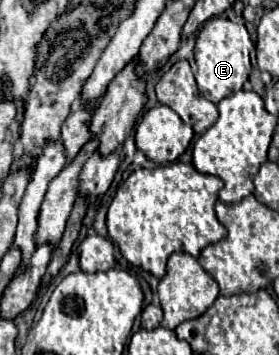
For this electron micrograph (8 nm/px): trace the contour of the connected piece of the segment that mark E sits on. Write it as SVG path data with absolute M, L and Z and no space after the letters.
M221 17L209 19L201 27L197 35L197 43L195 43L195 63L199 67L197 85L199 85L201 94L211 99L213 103L219 103L221 99L239 91L251 71L251 61L249 61L251 49L253 49L253 41L245 25L239 25L229 19L221 19Z

